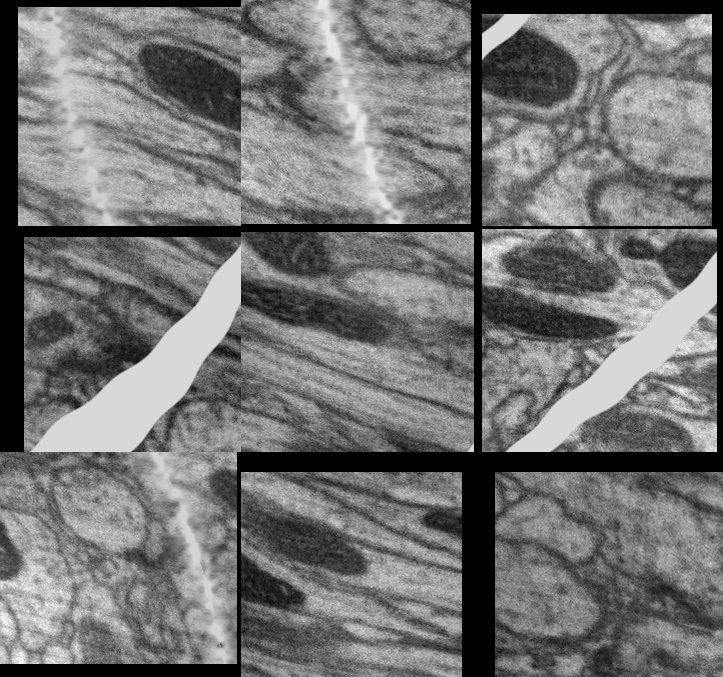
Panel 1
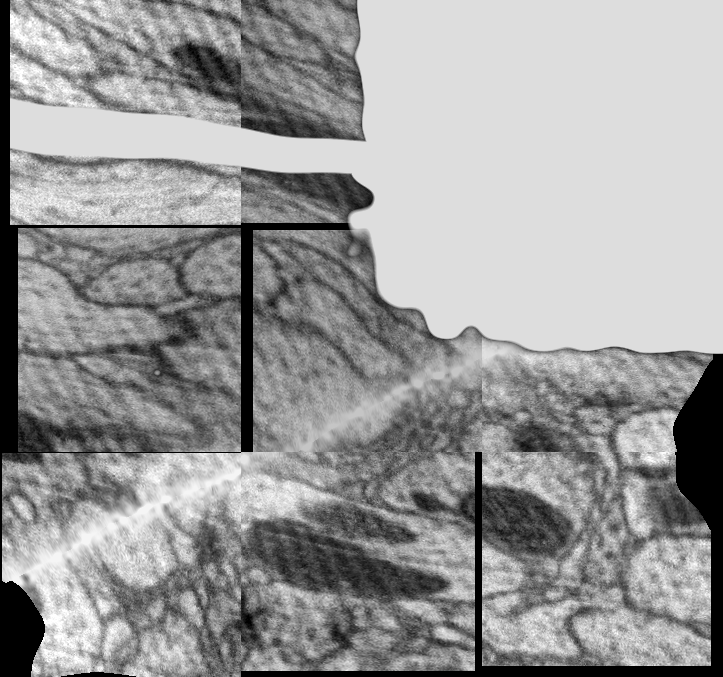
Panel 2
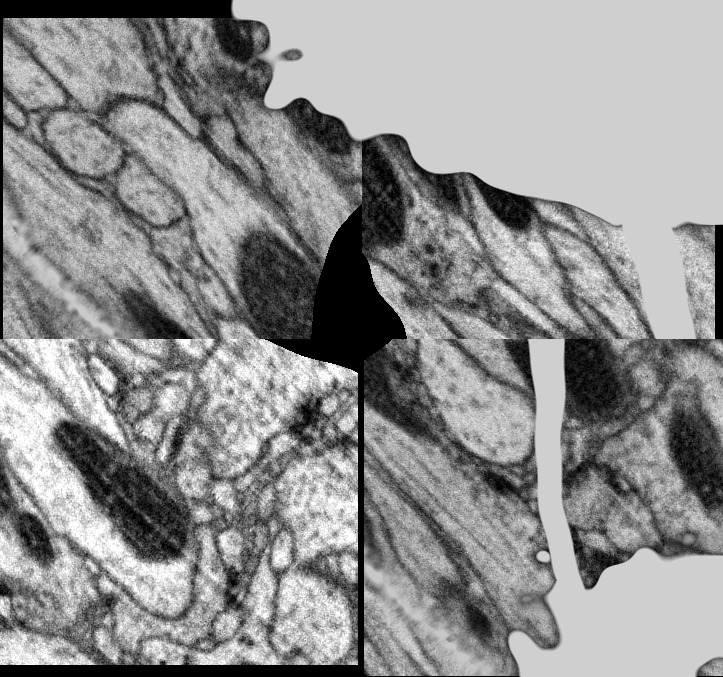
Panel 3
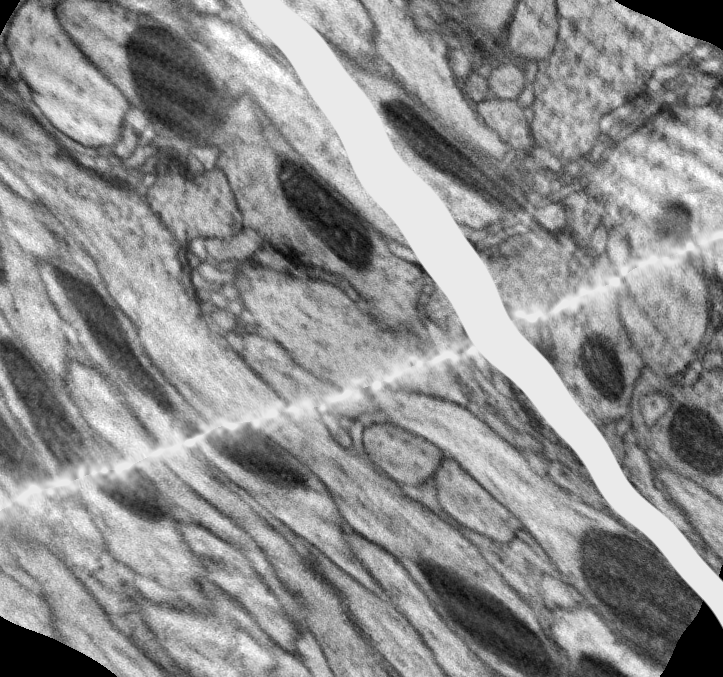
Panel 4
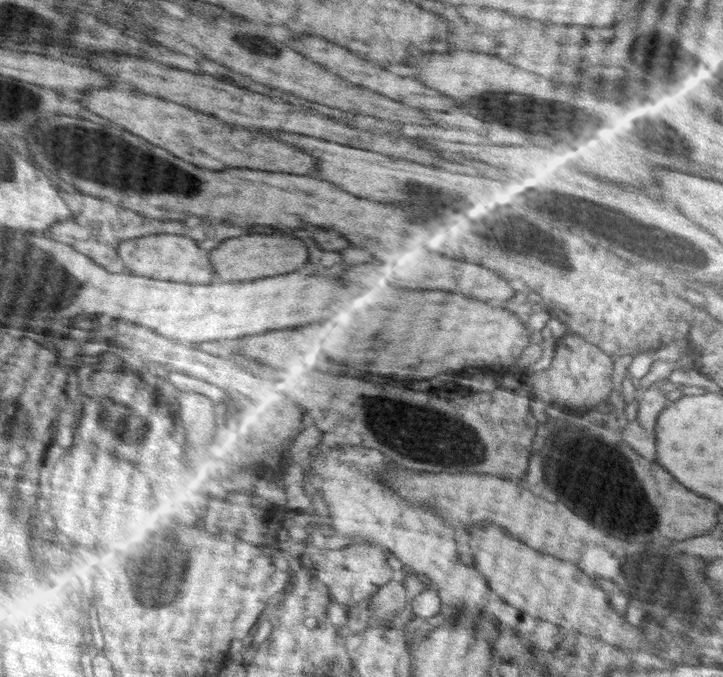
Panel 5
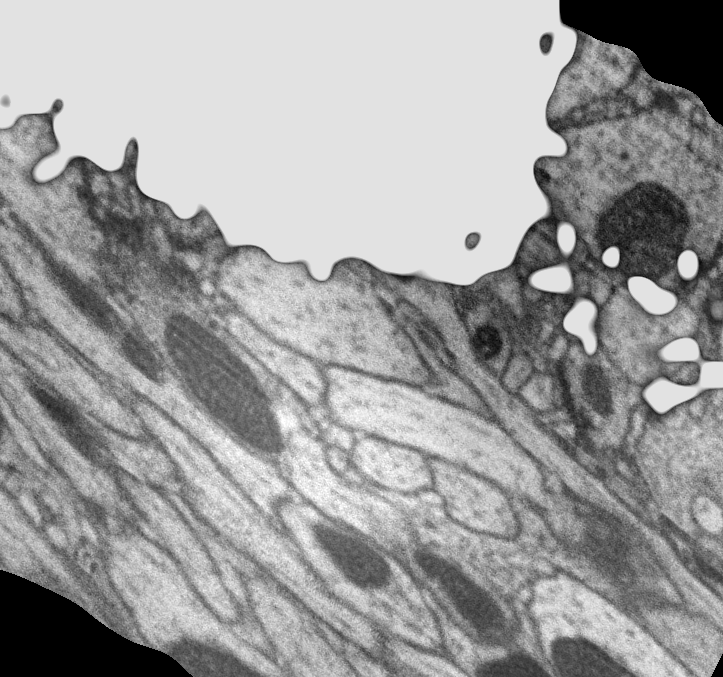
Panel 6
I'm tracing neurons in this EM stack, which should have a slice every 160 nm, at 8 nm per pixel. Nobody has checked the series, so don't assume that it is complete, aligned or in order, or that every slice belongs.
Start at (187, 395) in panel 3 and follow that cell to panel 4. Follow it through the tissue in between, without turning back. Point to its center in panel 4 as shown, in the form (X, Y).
(506, 81)

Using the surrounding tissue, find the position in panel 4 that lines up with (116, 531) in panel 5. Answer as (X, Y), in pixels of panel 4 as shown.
(664, 288)

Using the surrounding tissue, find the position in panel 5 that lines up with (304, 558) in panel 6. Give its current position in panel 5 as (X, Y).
(307, 128)

